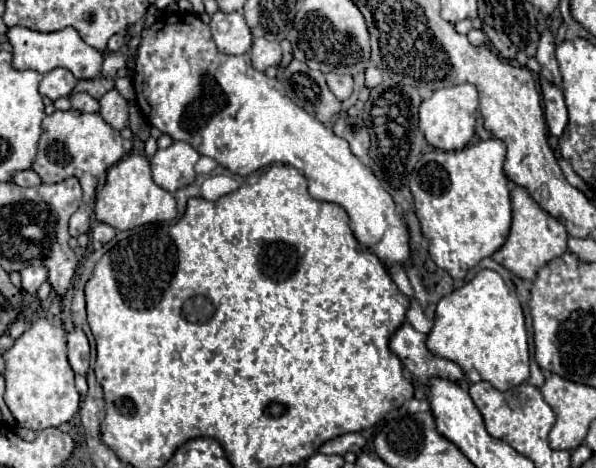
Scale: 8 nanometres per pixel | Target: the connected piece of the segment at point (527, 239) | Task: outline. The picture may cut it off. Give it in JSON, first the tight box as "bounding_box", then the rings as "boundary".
{"bounding_box":[493,185,569,281],"boundary":[[[515,185],[511,189],[511,203],[513,203],[513,221],[511,221],[509,237],[503,243],[503,247],[493,253],[493,259],[501,263],[505,269],[509,269],[513,275],[531,281],[547,261],[567,251],[569,235],[563,223],[559,223],[559,219],[555,219],[553,215],[547,215],[547,211],[543,211],[539,203],[531,199],[531,193],[525,187]]]}

